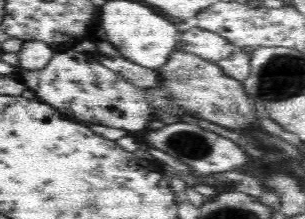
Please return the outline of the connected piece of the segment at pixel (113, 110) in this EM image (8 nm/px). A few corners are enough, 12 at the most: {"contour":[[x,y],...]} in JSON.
{"contour":[[55,53],[19,75],[81,123],[141,131],[153,117],[119,72]]}

